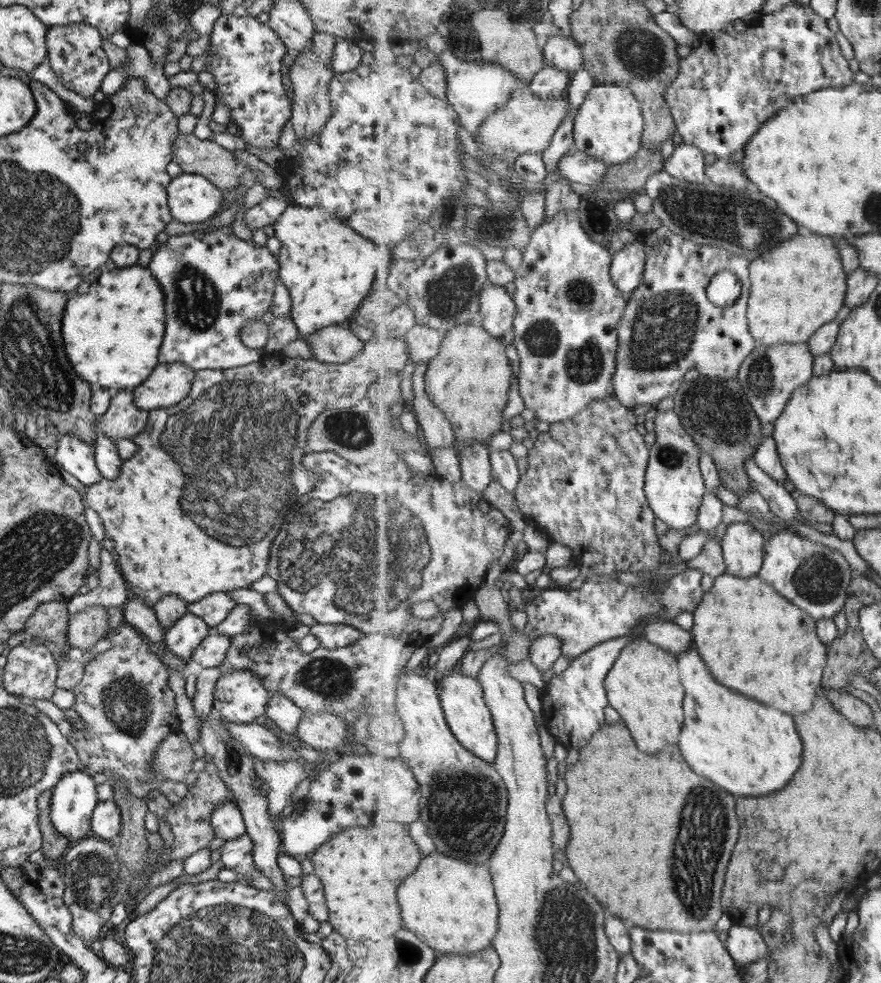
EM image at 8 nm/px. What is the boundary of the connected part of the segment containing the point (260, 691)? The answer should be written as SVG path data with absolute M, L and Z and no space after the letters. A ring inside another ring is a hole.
M247 668L220 676L214 683L212 708L217 717L233 724L257 721L268 706L269 694L260 678Z

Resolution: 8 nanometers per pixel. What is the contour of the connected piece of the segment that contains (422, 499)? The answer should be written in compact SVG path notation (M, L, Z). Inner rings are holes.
M327 451L327 452L306 452L300 458L300 468L309 469L313 474L316 475L316 483L313 485L313 488L310 489L309 492L306 492L303 495L303 500L299 500L297 504L293 504L293 508L287 512L287 516L285 516L285 524L283 524L283 528L281 528L281 532L275 536L271 548L269 548L269 555L267 559L267 576L271 577L276 586L276 592L281 596L283 602L289 606L294 614L309 614L311 618L313 618L315 623L326 624L326 625L347 625L353 628L356 628L362 635L366 635L369 633L373 633L373 630L379 630L379 632L387 632L389 630L390 634L393 637L399 637L399 632L403 632L403 638L405 641L411 646L415 647L416 645L420 645L423 643L423 638L431 638L433 634L437 634L439 630L441 630L441 624L443 624L443 620L445 620L445 616L442 614L451 610L451 608L455 608L455 606L459 609L462 609L466 603L469 603L471 600L474 600L476 596L476 591L480 589L480 586L485 584L485 576L487 574L487 570L491 568L491 565L495 560L499 560L501 558L501 554L503 554L503 548L505 548L505 544L507 544L507 540L509 540L509 536L511 536L512 528L511 524L509 524L509 520L503 516L503 512L501 510L497 510L493 505L486 502L483 498L483 495L480 492L477 492L476 489L471 488L465 481L455 481L449 482L445 478L441 478L438 475L429 475L423 476L422 474L413 473L413 468L409 468L409 464L407 463L405 455L395 452L396 455L387 455L387 454L379 454L376 458L373 458L371 462L360 464L360 466L351 464L347 462L345 459L341 458L337 453ZM421 592L423 592L423 602L427 602L427 600L431 600L434 604L439 608L439 613L429 619L421 619L417 618L417 616L413 616L413 612L411 612L411 606L413 604L417 604L417 602L421 602Z

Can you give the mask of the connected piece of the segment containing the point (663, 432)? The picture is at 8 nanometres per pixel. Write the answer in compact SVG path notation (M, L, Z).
M675 409L658 411L654 421L654 432L656 439L650 448L644 489L656 518L665 523L668 528L683 530L693 524L698 524L701 505L708 491L700 469L703 450L699 448L692 434L687 432Z

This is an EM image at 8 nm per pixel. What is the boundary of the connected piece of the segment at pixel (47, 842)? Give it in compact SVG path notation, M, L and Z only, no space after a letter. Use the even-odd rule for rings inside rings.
M48 789L41 792L41 795L37 797L38 825L42 836L41 852L46 860L55 861L53 866L47 866L49 868L55 868L55 864L58 863L61 856L69 847L70 842L65 836L61 836L51 824L49 818L49 803L52 790Z

